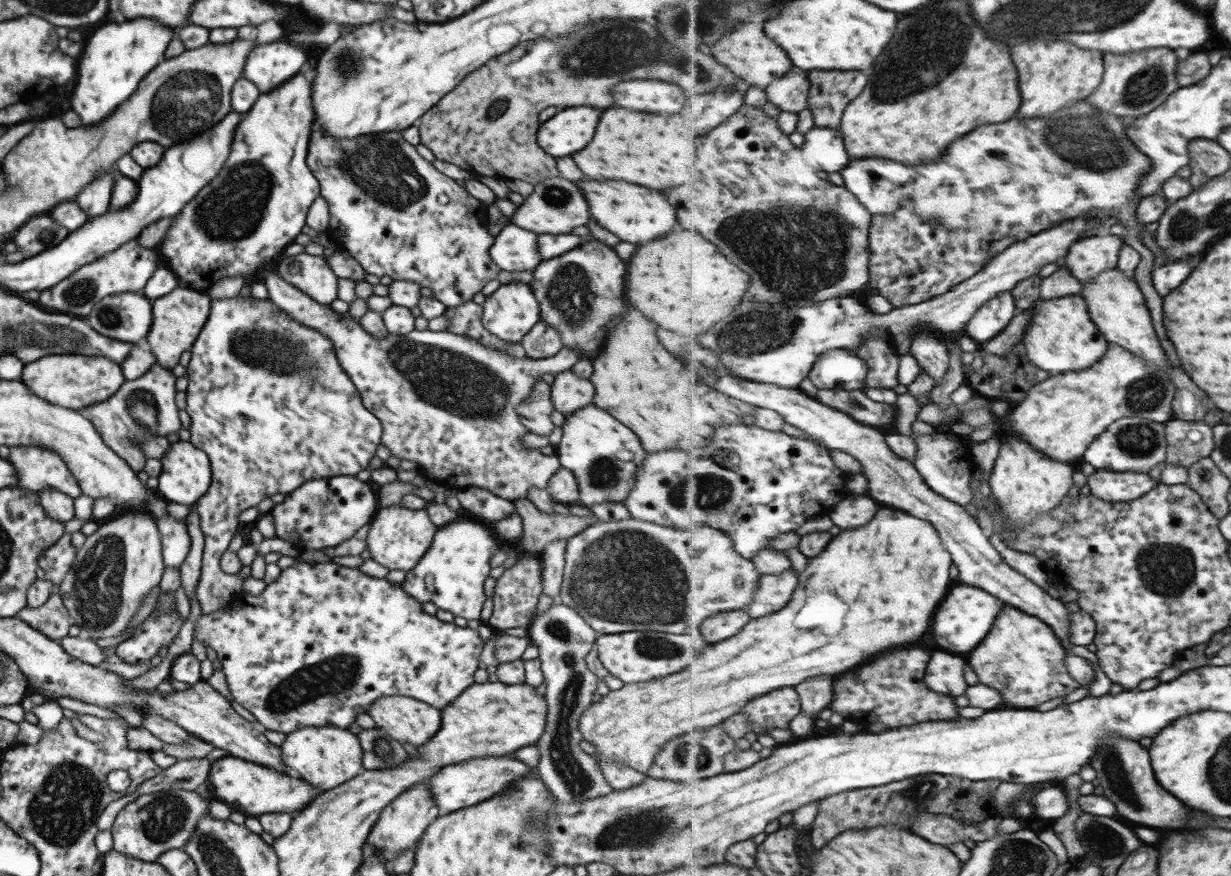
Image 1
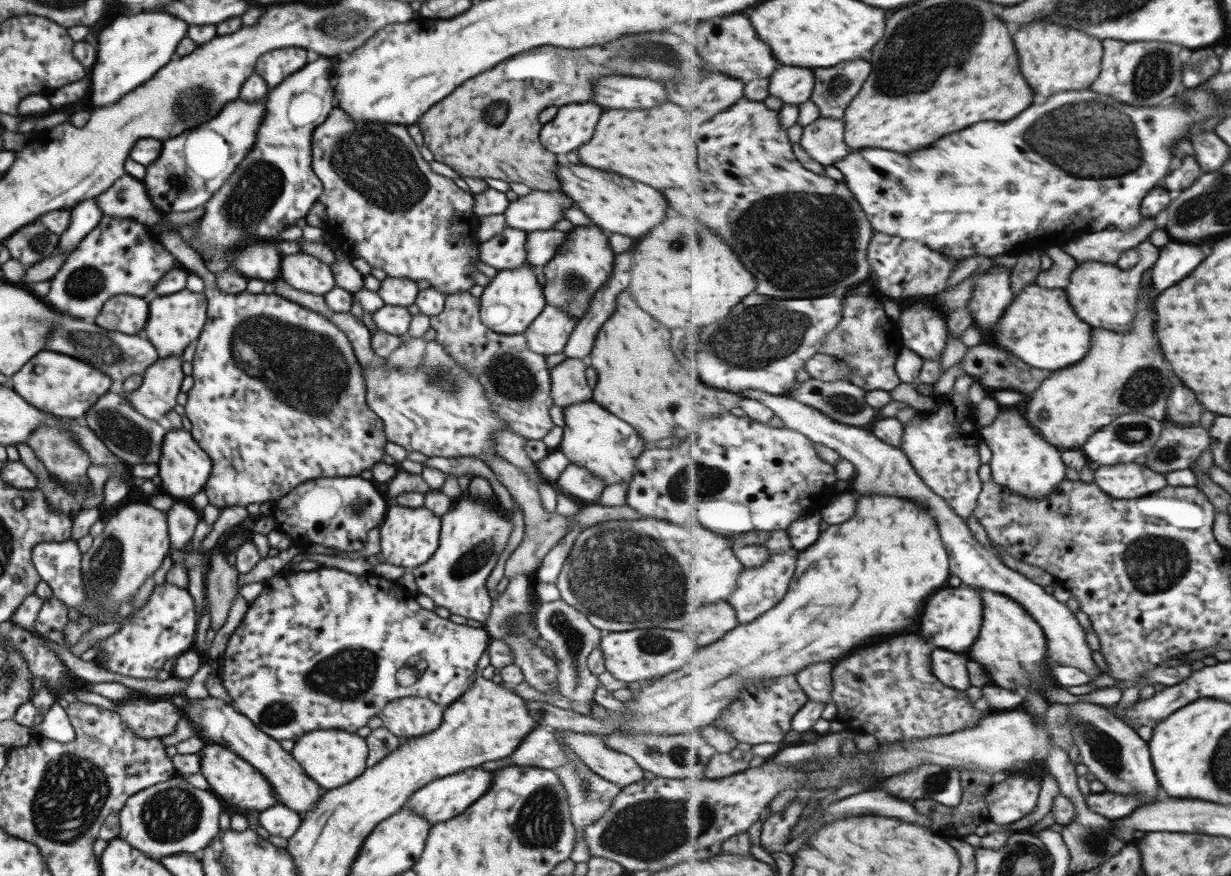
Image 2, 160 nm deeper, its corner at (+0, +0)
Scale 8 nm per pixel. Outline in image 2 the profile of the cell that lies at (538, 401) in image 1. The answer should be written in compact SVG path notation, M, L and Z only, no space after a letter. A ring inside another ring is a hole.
M468 291L447 295L442 312L429 319L430 327L435 330L434 340L442 344L457 364L472 372L482 386L490 409L506 422L509 431L529 440L541 440L554 426L548 413L552 398L545 357L527 348L523 333L500 335L483 326L478 310L478 298Z

